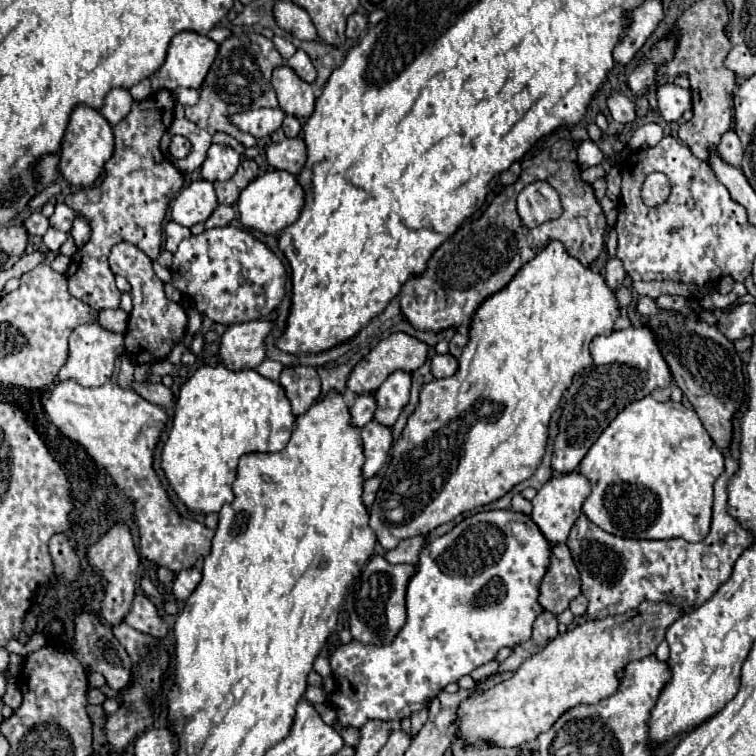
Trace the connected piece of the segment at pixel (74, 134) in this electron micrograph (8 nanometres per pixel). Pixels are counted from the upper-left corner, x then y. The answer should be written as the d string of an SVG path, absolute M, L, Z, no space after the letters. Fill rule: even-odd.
M85 104L77 106L71 114L71 120L65 130L61 150L59 150L61 176L73 188L91 188L99 180L99 176L105 168L105 162L109 160L111 154L113 154L113 130L111 130L109 122L101 116L99 110L89 108Z

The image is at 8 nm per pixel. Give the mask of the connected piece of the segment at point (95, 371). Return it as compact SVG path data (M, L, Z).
M97 320L93 324L83 324L77 326L71 336L69 336L69 358L67 364L59 370L57 382L61 380L69 380L73 378L75 382L79 382L81 386L101 386L105 382L109 382L113 368L115 368L115 360L119 356L125 356L125 342L123 342L123 334L111 332L107 328L103 328Z

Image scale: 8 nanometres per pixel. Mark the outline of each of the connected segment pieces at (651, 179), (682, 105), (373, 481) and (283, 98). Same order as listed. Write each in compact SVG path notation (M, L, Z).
M649 174L643 184L641 198L647 206L659 206L669 198L669 192L671 192L671 184L665 174Z
M665 84L657 88L659 112L667 122L679 122L685 110L691 110L691 92Z
M373 476L373 478L365 480L365 484L363 484L363 504L365 504L365 508L369 508L373 504L377 488L379 488L379 482L381 482L379 476Z
M281 66L273 70L273 80L271 80L279 106L285 114L291 114L295 118L309 118L315 108L315 94L311 84L303 82L291 68Z

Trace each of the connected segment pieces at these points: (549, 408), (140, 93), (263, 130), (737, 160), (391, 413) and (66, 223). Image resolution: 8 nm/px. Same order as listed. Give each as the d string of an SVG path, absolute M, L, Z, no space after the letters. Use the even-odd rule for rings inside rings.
M557 240L549 242L545 250L541 250L531 262L527 262L503 290L489 296L473 316L469 328L469 344L459 358L459 370L455 372L455 376L433 380L423 386L419 406L409 416L401 440L395 442L391 460L397 460L397 464L393 464L393 468L389 468L383 478L409 478L409 484L413 484L415 470L405 470L405 454L415 454L415 458L419 458L419 454L425 456L423 444L427 444L429 440L459 440L463 444L463 452L459 454L461 458L457 464L441 462L435 456L429 460L427 456L421 458L419 480L413 488L417 488L417 512L423 512L417 516L407 516L407 522L398 525L388 523L389 520L385 516L387 502L375 500L375 504L371 506L369 525L377 534L379 544L385 550L393 550L399 540L429 534L437 526L455 520L459 514L491 504L505 496L513 486L521 484L523 480L529 480L539 466L541 456L545 454L547 424L563 396L563 390L571 384L573 376L579 370L591 364L591 340L595 336L605 336L613 332L613 322L617 320L617 316L619 306L607 282L597 272L581 266L579 260L571 258L565 252L563 244ZM423 490L431 494L425 502L419 498L419 492Z
M149 78L141 80L139 84L135 84L129 92L131 92L131 96L133 96L135 102L137 102L137 100L145 100L145 98L151 94L151 82L149 82Z
M259 108L259 110L247 110L243 114L231 116L231 122L239 126L239 130L249 132L257 140L269 138L283 122L285 114L279 108Z
M733 130L723 134L721 144L717 146L717 152L719 152L721 160L725 160L727 164L737 164L737 168L741 166L743 148L741 148L741 142L739 142L739 138L737 138L737 134Z
M393 372L377 390L377 408L373 420L381 420L385 426L393 426L405 404L409 402L411 376L407 372Z
M57 202L57 204L55 204L55 212L53 212L53 216L49 218L49 222L51 222L51 226L53 226L55 230L69 232L75 218L77 218L77 214L75 214L65 202Z

